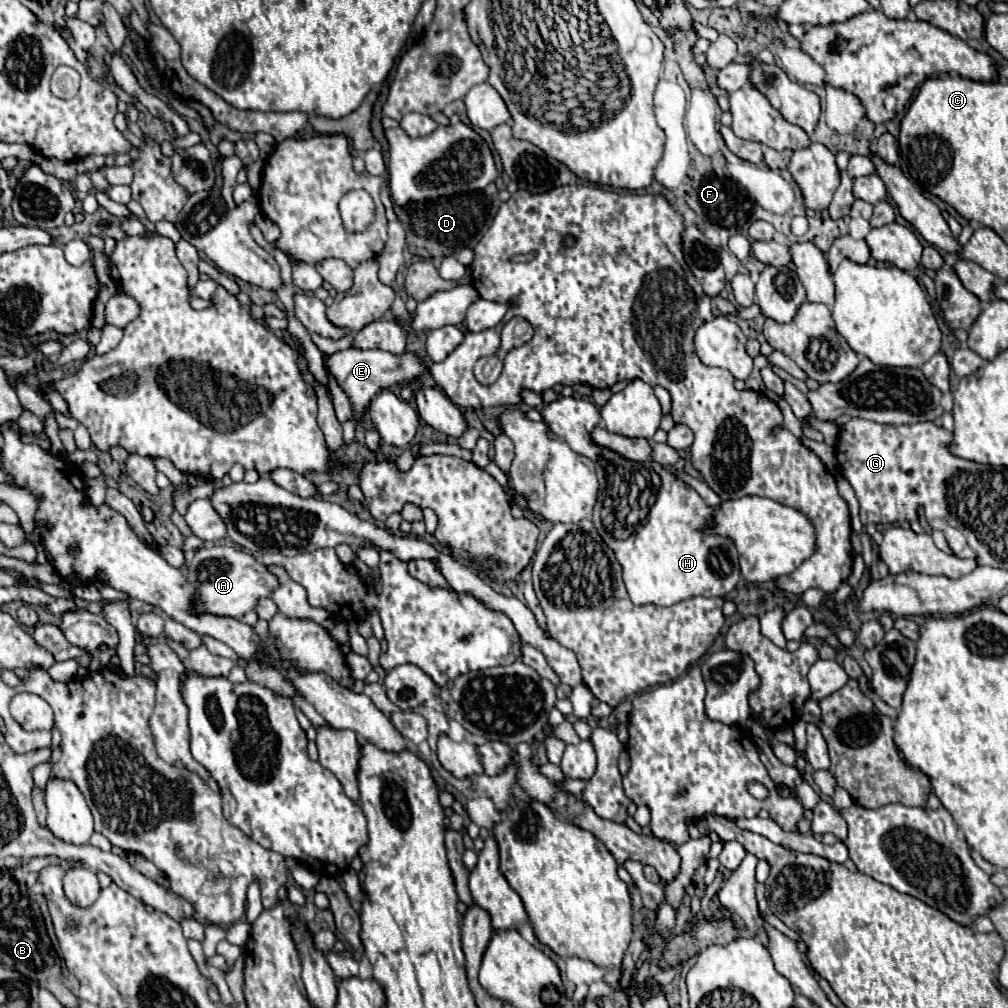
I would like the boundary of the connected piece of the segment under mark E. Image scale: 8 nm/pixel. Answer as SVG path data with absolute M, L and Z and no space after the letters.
M350 347L344 351L336 351L332 355L326 355L324 361L326 371L330 373L330 377L336 379L336 383L344 389L344 393L348 395L350 403L352 403L352 419L356 422L356 426L360 421L360 417L364 415L370 399L380 393L382 389L388 389L396 383L404 383L404 381L414 381L416 377L420 377L424 365L420 363L420 359L414 353L402 353L402 355L392 355L386 351L360 351L358 347Z

